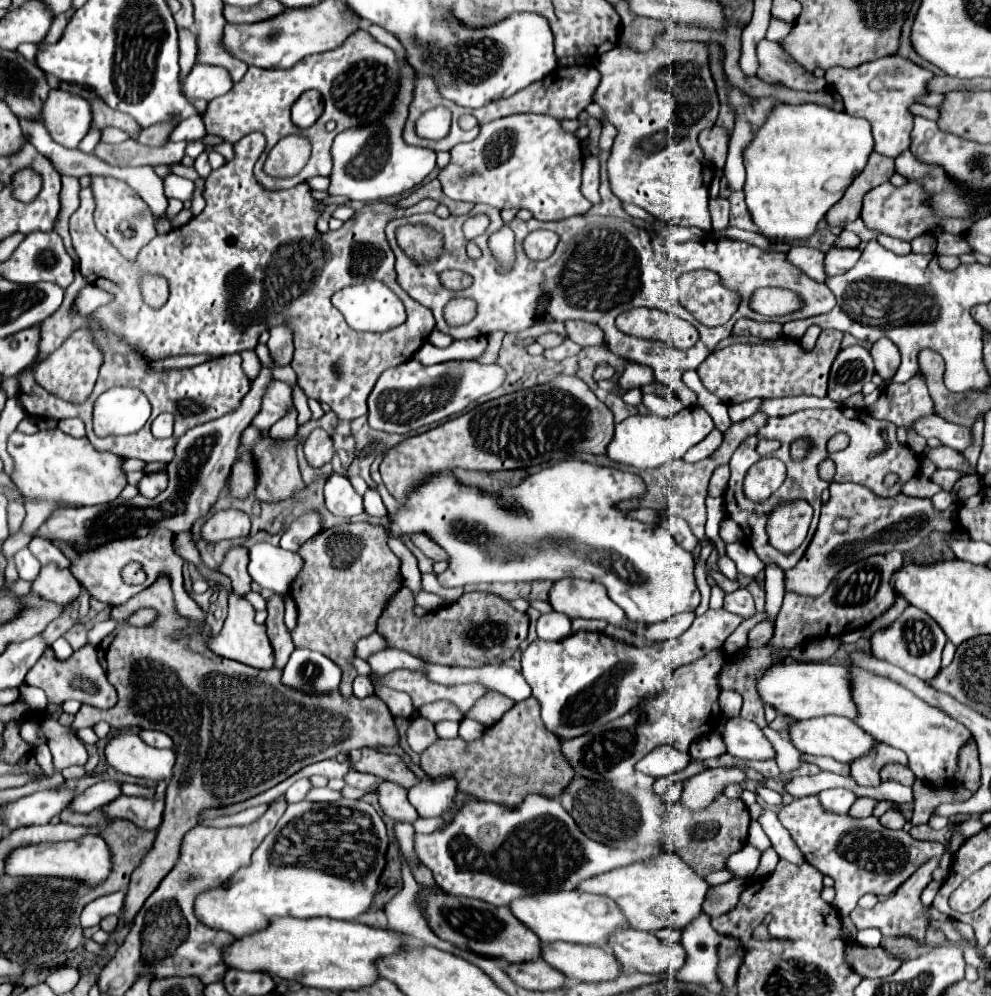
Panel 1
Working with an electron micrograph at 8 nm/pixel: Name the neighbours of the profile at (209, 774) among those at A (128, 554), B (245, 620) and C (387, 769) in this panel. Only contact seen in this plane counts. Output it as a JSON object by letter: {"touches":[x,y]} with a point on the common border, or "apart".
{"A":{"touches":[151,585]},"B":{"touches":[232,659]},"C":{"touches":[371,747]}}

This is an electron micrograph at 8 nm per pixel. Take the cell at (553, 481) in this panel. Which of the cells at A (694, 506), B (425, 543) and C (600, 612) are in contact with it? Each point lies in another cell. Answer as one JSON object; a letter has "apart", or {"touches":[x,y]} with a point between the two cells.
{"A":{"touches":[641,479]},"B":{"touches":[435,542]},"C":{"touches":[603,587]}}

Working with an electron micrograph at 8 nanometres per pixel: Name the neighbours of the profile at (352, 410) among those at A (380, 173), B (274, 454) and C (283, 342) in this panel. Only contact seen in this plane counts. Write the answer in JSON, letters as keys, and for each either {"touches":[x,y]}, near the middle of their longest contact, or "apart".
{"A":{"touches":[372,201]},"B":"apart","C":{"touches":[292,338]}}

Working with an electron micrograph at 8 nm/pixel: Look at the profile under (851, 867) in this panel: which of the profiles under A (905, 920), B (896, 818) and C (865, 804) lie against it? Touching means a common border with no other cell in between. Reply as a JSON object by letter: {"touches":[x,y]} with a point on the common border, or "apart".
{"A":{"touches":[910,875]},"B":{"touches":[887,826]},"C":{"touches":[858,817]}}

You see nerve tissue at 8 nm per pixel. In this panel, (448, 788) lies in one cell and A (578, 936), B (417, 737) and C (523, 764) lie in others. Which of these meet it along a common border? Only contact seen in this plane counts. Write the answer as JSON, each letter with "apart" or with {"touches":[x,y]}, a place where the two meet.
{"A":"apart","B":"apart","C":{"touches":[455,781]}}

